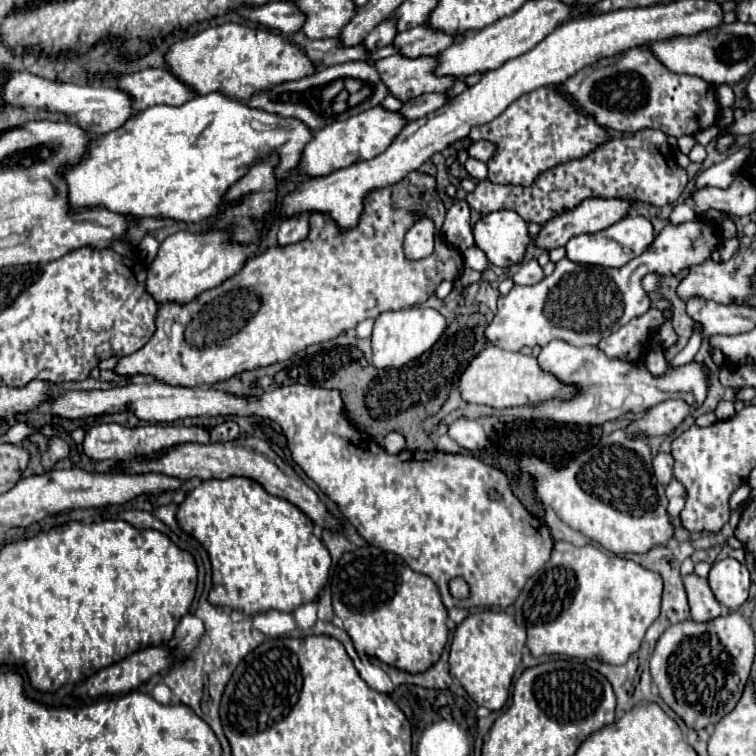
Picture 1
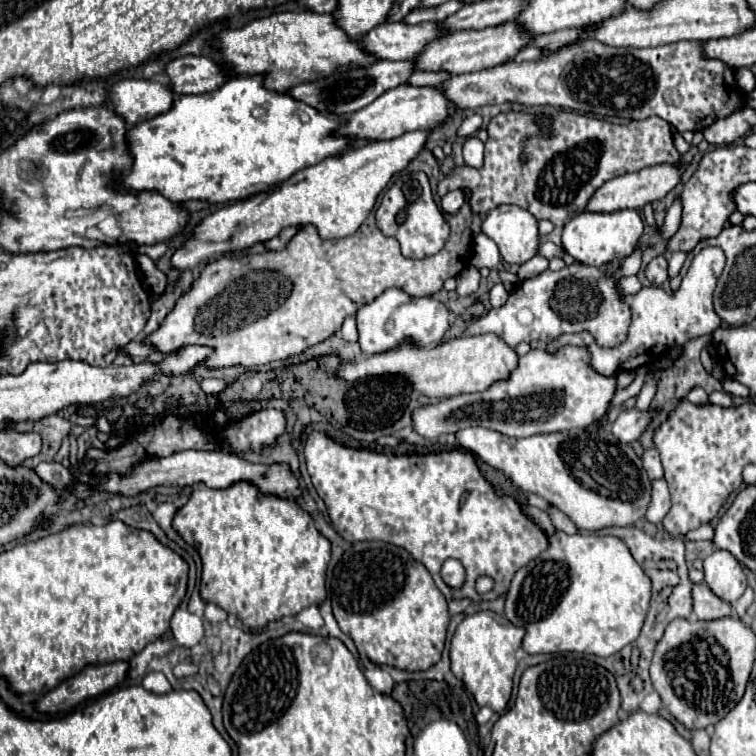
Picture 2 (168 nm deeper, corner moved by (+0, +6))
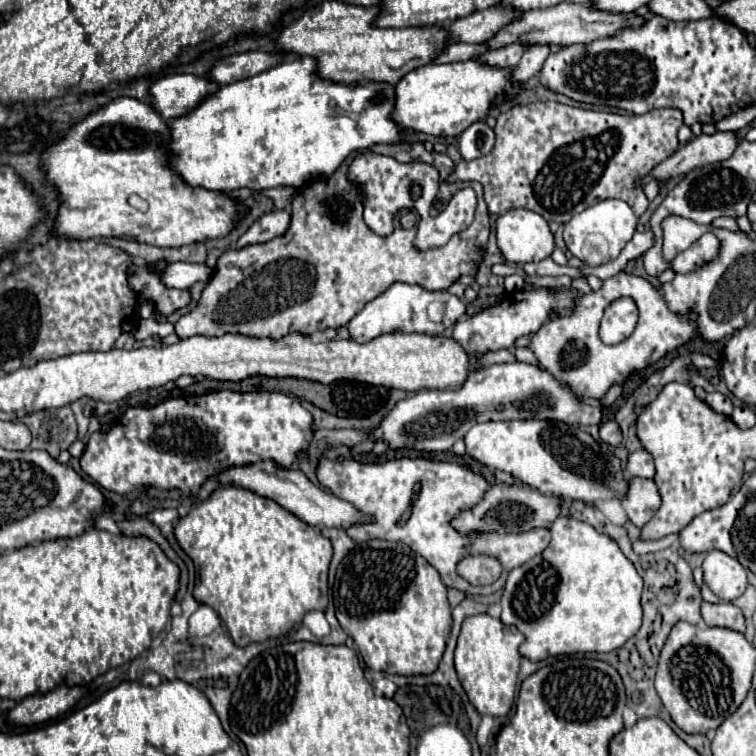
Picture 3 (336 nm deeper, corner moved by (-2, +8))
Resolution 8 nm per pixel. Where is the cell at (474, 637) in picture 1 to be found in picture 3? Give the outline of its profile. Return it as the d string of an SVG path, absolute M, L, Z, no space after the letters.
M477 614L465 618L457 640L455 668L469 702L481 716L509 714L515 700L517 672L521 662L517 648L521 644L523 644L523 634L515 626L505 626L499 618L491 618L489 614Z

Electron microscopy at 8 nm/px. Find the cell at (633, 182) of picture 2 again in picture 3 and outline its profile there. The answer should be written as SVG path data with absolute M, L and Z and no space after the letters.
M715 132L715 134L701 134L691 138L685 146L681 146L673 156L669 156L663 164L659 164L649 176L643 178L641 184L647 184L651 178L669 180L671 176L681 176L699 168L703 164L713 164L719 160L727 160L737 148L737 134L735 132Z

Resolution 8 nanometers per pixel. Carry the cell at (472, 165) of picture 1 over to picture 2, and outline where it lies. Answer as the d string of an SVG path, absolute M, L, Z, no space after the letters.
M475 136L467 138L465 146L463 146L463 158L465 158L467 166L481 168L483 166L483 142L477 140Z

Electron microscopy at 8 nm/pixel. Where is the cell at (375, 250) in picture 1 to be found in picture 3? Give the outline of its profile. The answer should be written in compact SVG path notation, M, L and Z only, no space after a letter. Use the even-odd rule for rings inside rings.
M421 142L405 144L405 156L409 160L419 160L435 166L439 170L439 192L437 200L444 204L450 200L451 196L459 190L459 184L471 187L477 195L477 208L473 224L469 230L463 230L455 234L445 246L431 248L431 250L419 250L415 248L413 240L417 232L417 227L403 229L400 225L400 217L409 209L399 211L393 220L394 231L389 236L377 236L367 228L363 222L363 210L357 200L353 200L353 192L349 188L347 180L347 168L351 158L347 158L335 174L331 174L325 180L319 180L315 184L309 184L301 188L293 200L291 200L291 224L289 230L269 242L263 244L253 244L245 246L241 250L227 250L217 266L215 272L205 286L201 300L195 310L189 314L181 316L179 322L175 324L175 332L179 338L189 338L195 334L201 336L223 336L223 334L245 334L245 336L255 336L255 338L279 338L289 332L303 332L303 334L313 334L317 330L327 330L327 328L339 328L345 326L369 300L385 292L393 282L405 282L405 284L417 284L423 286L425 290L447 290L453 282L457 282L459 276L471 274L475 276L479 270L479 264L483 262L485 250L487 250L487 238L489 238L489 214L488 208L483 198L483 187L477 181L447 184L444 179L453 172L455 164L447 154L437 154L437 152L427 152ZM339 202L347 202L351 210L351 218L347 222L337 222L335 220L335 210Z

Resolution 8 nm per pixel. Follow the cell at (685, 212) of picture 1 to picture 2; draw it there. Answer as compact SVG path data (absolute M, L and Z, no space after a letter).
M675 252L671 258L669 258L669 278L673 278L673 276L677 276L679 274L679 270L681 270L681 266L683 266L683 262L685 262L685 252Z

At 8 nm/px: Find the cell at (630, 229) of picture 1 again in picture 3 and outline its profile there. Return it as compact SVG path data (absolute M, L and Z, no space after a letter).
M601 200L583 212L575 214L563 230L563 240L567 248L583 260L587 266L601 266L619 256L619 252L625 248L625 244L633 238L637 228L637 216L629 208L627 202L623 200Z

